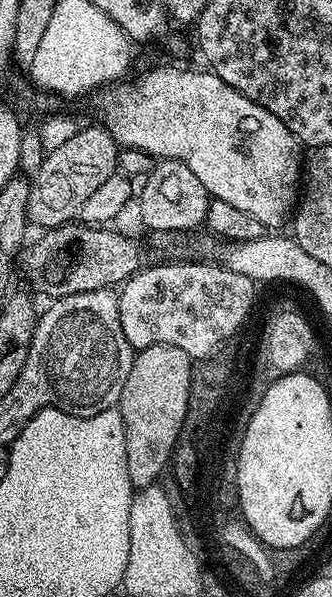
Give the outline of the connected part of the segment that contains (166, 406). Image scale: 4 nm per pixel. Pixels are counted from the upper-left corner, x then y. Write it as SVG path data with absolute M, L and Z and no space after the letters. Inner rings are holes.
M153 342L148 348L137 351L128 380L117 404L117 410L124 420L124 440L126 441L126 459L128 460L128 476L136 488L155 485L162 473L167 473L171 465L174 446L181 434L185 422L185 414L189 406L189 390L191 379L191 359L184 348L176 348L172 344Z

